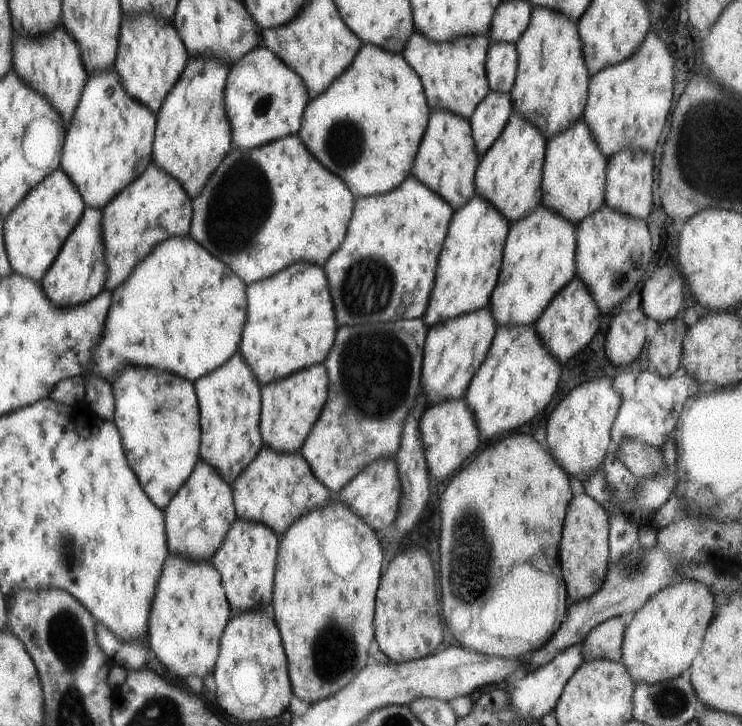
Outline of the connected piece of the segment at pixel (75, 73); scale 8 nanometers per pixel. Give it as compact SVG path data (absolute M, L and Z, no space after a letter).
M62 23L58 24L52 32L42 36L24 38L18 36L16 32L13 32L13 36L12 56L16 76L24 80L30 88L40 92L44 98L48 98L52 108L56 108L56 112L64 120L64 126L68 128L87 79L86 68L80 58L80 46L66 32Z

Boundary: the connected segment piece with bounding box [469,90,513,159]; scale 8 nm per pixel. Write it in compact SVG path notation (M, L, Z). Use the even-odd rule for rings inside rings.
M490 91L470 116L470 126L476 152L480 159L508 126L512 116L510 93Z

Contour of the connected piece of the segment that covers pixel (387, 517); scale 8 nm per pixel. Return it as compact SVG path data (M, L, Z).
M396 459L372 462L368 468L364 468L344 488L341 488L335 497L340 504L346 504L352 512L356 512L356 516L360 516L368 526L372 526L374 532L380 532L394 522L400 508L402 482L400 482Z

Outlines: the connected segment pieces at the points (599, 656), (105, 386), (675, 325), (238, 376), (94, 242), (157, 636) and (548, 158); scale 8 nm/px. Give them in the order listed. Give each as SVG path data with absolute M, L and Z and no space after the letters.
M612 617L593 628L582 642L584 660L611 660L620 662L626 622Z
M90 374L86 380L88 382L86 382L85 401L88 406L100 418L112 420L116 402L110 382L106 382L104 378L94 376L94 374Z
M684 310L664 324L658 325L658 331L648 344L648 360L653 368L664 378L682 370L681 356L683 342L687 333L686 322L682 318Z
M236 350L226 364L212 374L194 382L200 410L201 445L199 459L204 460L216 472L232 484L243 468L246 468L263 447L260 432L261 386L252 376L252 368L246 364L240 350Z
M86 206L76 228L64 241L56 260L40 281L44 294L60 308L72 308L96 298L104 290L108 266L104 264L104 242L101 231L102 210Z
M169 552L164 562L148 616L148 642L152 652L176 676L206 676L216 664L218 640L230 620L230 604L220 574L211 563L204 560L204 564L182 564L182 559Z
M584 119L570 124L558 136L552 136L546 146L542 179L542 206L560 214L577 225L605 203L606 167L608 159L598 148Z

